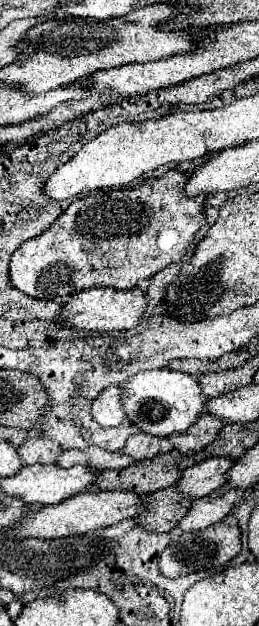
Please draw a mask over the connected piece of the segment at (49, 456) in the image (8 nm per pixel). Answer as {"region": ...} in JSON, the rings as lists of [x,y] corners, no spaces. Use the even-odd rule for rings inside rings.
{"region":[[[30,436],[24,446],[18,448],[24,464],[56,464],[62,448],[54,440],[44,436]]]}

